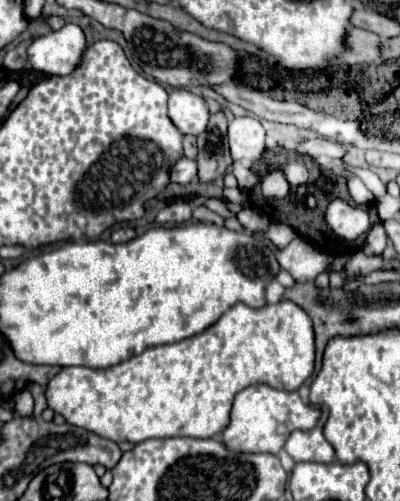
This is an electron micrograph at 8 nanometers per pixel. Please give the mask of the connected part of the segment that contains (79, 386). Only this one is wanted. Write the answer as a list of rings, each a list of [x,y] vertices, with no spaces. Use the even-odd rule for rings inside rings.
[[[290,300],[266,304],[264,308],[250,308],[242,302],[232,306],[214,326],[192,338],[146,348],[142,354],[132,356],[110,368],[62,368],[46,388],[48,406],[62,414],[70,424],[96,432],[106,440],[144,442],[148,438],[188,436],[188,438],[214,438],[228,426],[234,396],[254,384],[268,384],[278,390],[298,390],[314,372],[314,332],[310,316]]]

